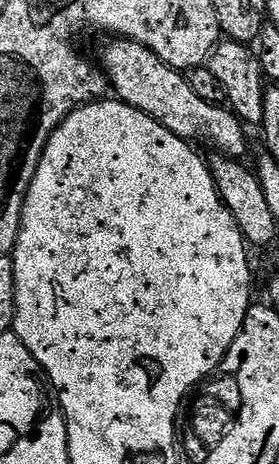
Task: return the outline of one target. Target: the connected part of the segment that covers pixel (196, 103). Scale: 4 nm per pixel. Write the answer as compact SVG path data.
M116 38L104 52L104 66L116 87L115 95L132 108L142 110L160 124L165 124L174 134L189 142L205 140L232 156L240 156L248 148L244 137L245 125L227 107L215 108L208 100L203 100L192 89L183 71L165 64L156 53L148 49L147 43L138 40Z

